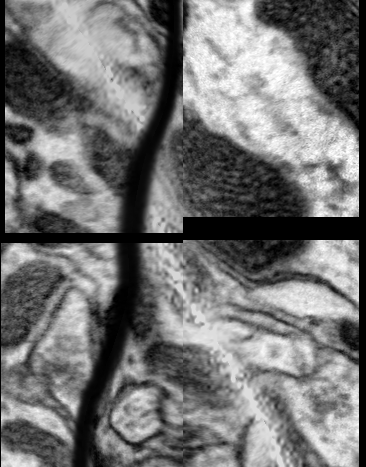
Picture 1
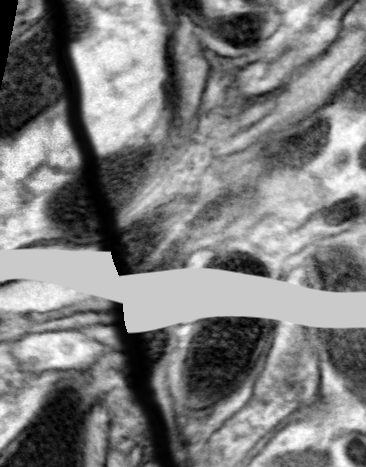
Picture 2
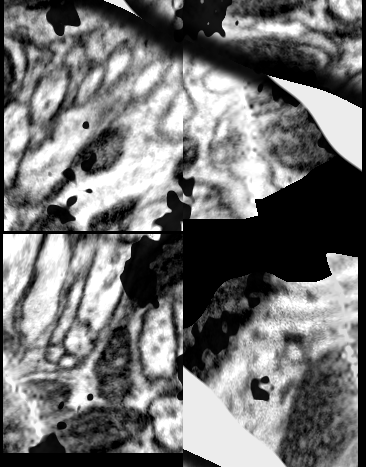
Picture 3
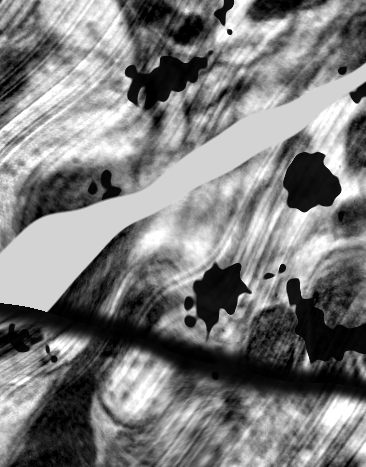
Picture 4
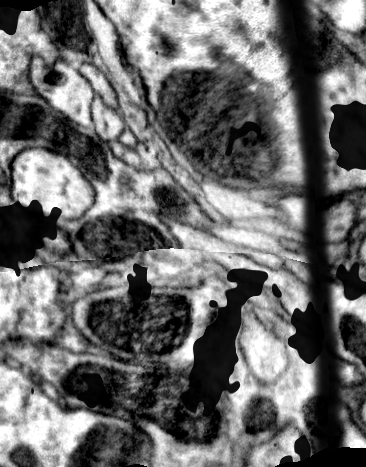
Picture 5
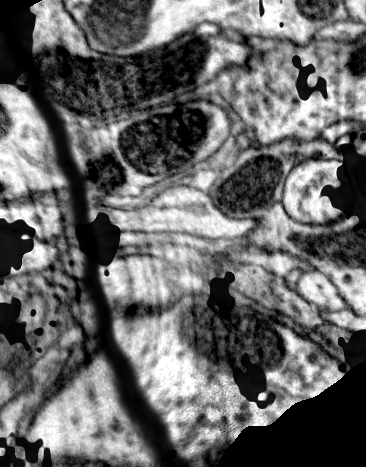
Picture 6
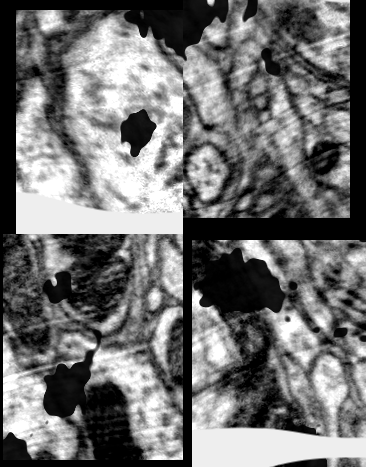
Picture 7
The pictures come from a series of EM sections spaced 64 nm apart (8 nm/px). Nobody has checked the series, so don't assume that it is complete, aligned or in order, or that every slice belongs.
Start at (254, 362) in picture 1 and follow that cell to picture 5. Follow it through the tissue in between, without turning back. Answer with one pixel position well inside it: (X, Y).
(67, 90)

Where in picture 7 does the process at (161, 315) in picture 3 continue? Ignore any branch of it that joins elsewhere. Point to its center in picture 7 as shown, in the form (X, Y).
(208, 175)

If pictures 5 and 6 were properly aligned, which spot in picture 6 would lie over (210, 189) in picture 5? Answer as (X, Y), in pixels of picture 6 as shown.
(198, 278)

